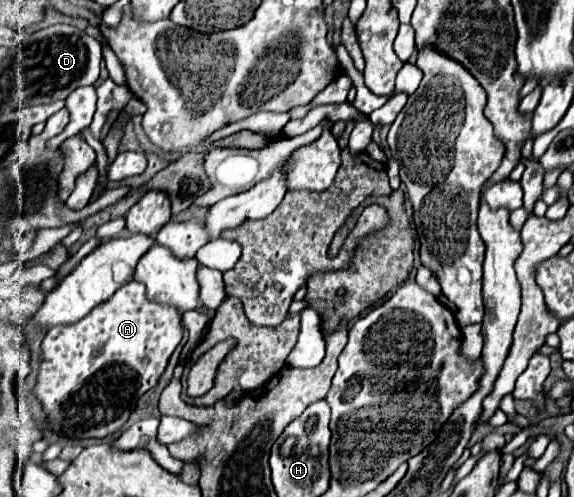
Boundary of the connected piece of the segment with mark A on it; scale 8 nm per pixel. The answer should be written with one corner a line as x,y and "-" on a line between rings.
135,280
121,286
105,304
93,308
77,324
51,328
41,342
37,384
33,388
49,420
49,428
67,440
107,438
115,434
133,414
137,400
157,384
181,336
181,312
173,306
149,302
145,298
145,286

